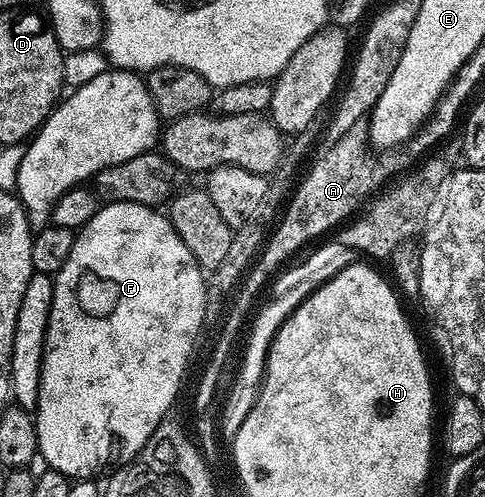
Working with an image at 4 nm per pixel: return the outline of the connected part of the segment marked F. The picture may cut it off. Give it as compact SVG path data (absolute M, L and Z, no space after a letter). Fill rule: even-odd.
M105 203L98 206L91 219L76 232L76 236L75 245L71 245L71 257L67 257L67 265L59 269L53 280L54 299L51 301L50 321L46 329L35 422L40 458L42 460L45 458L49 462L46 464L52 470L68 475L70 480L93 481L98 478L96 475L104 476L110 469L132 463L135 456L143 449L143 445L147 445L151 433L155 433L161 420L172 412L169 410L177 399L181 378L189 367L192 343L204 321L207 279L195 257L191 257L191 249L187 249L179 233L175 233L168 214L152 207L144 207L138 203Z

